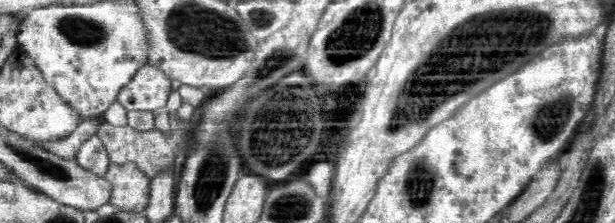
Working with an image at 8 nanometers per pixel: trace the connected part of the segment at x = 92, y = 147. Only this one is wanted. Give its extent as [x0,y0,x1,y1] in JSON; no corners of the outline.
[77,133,112,178]

